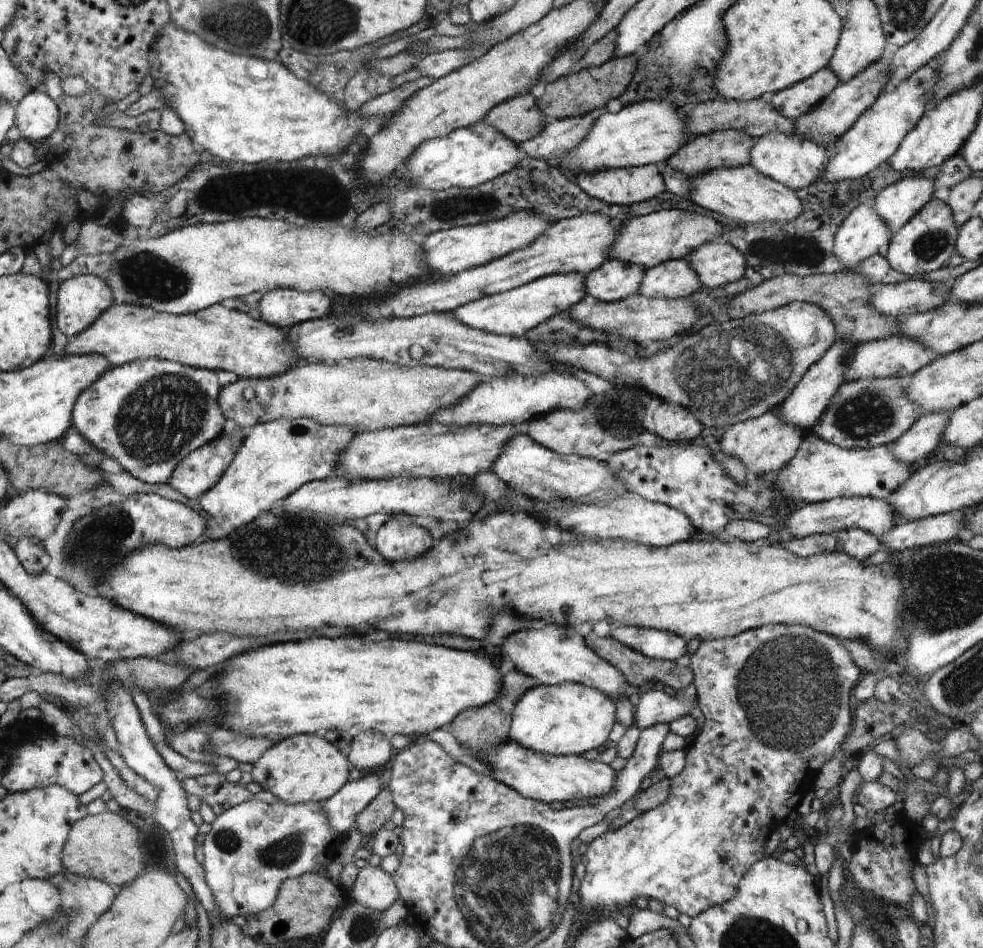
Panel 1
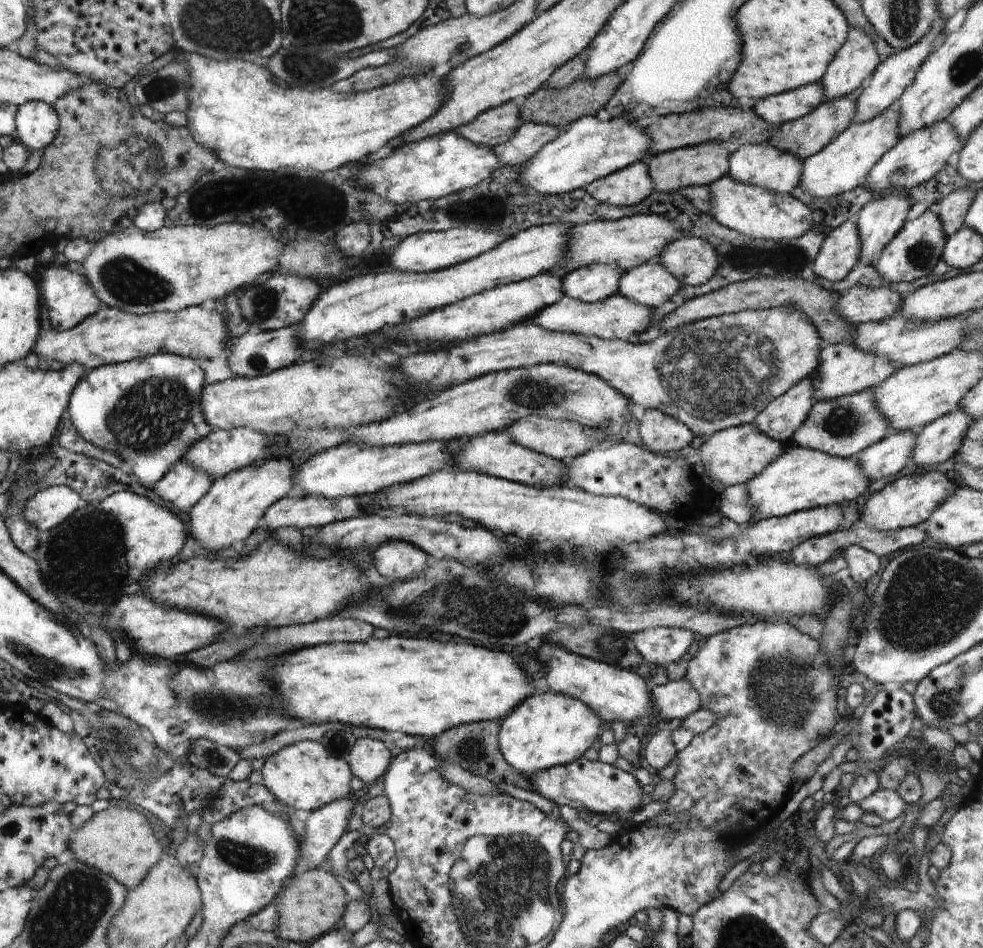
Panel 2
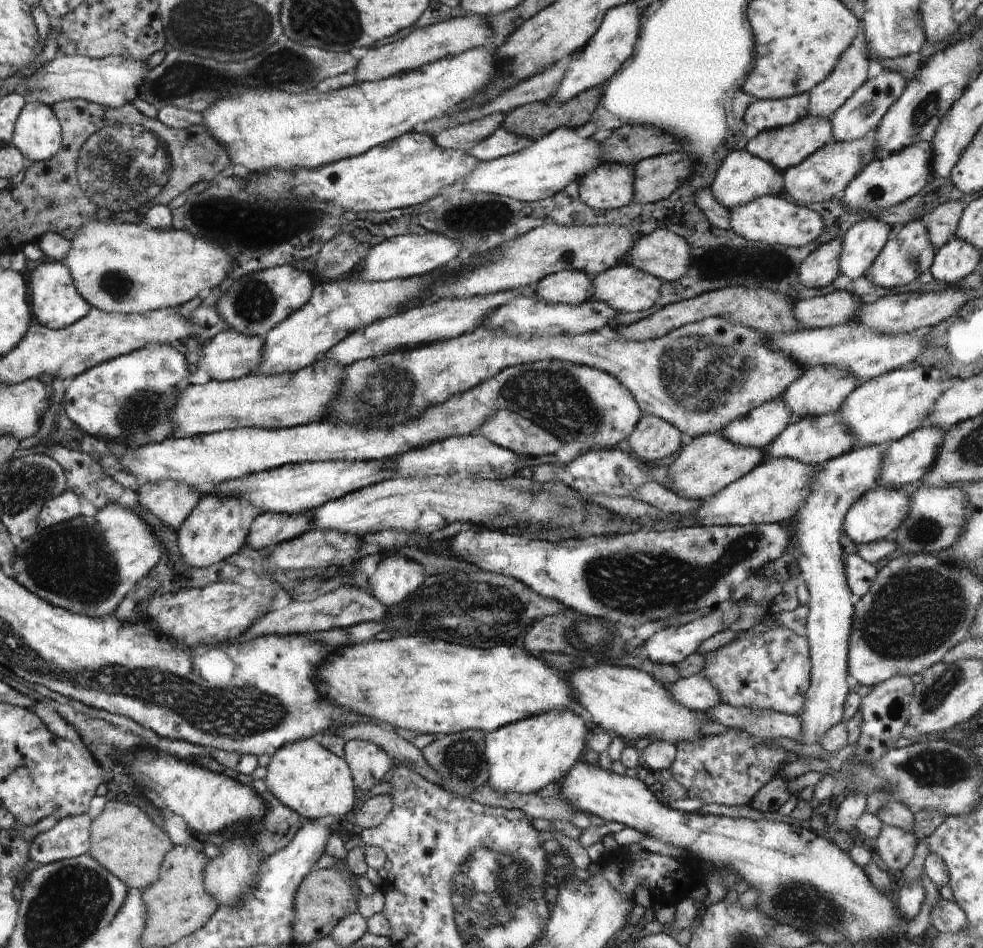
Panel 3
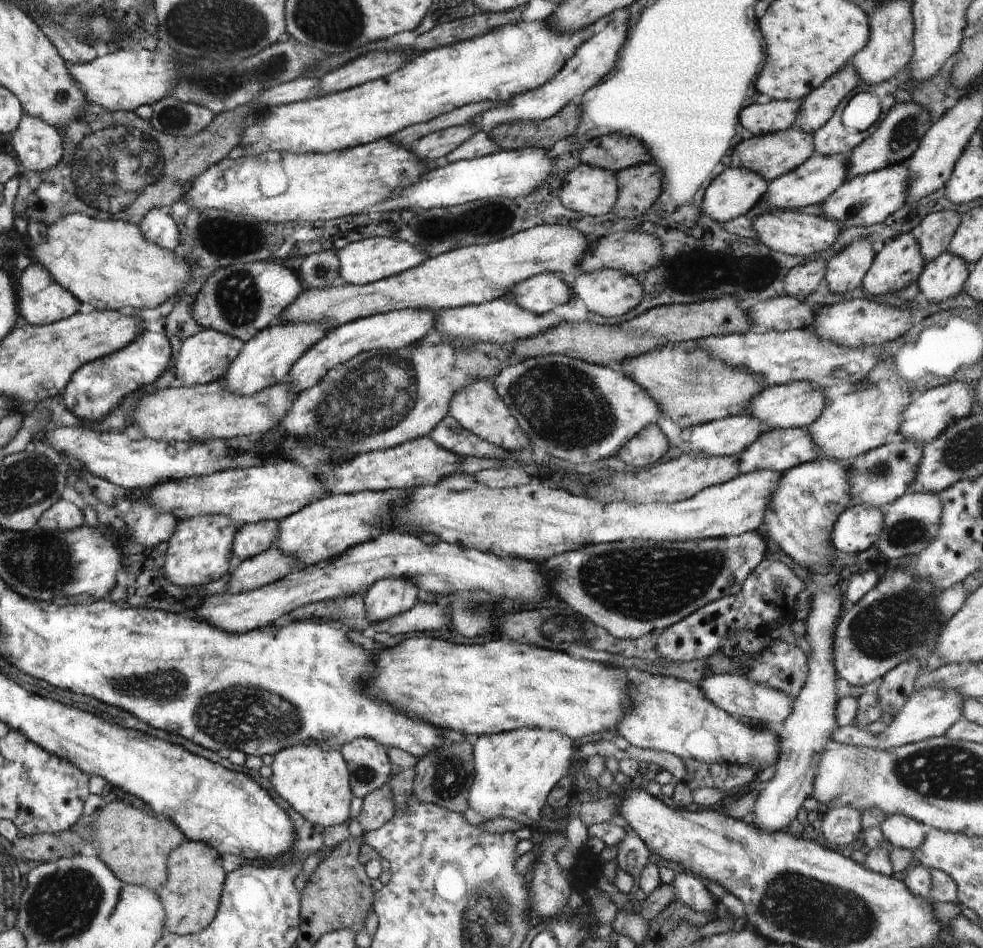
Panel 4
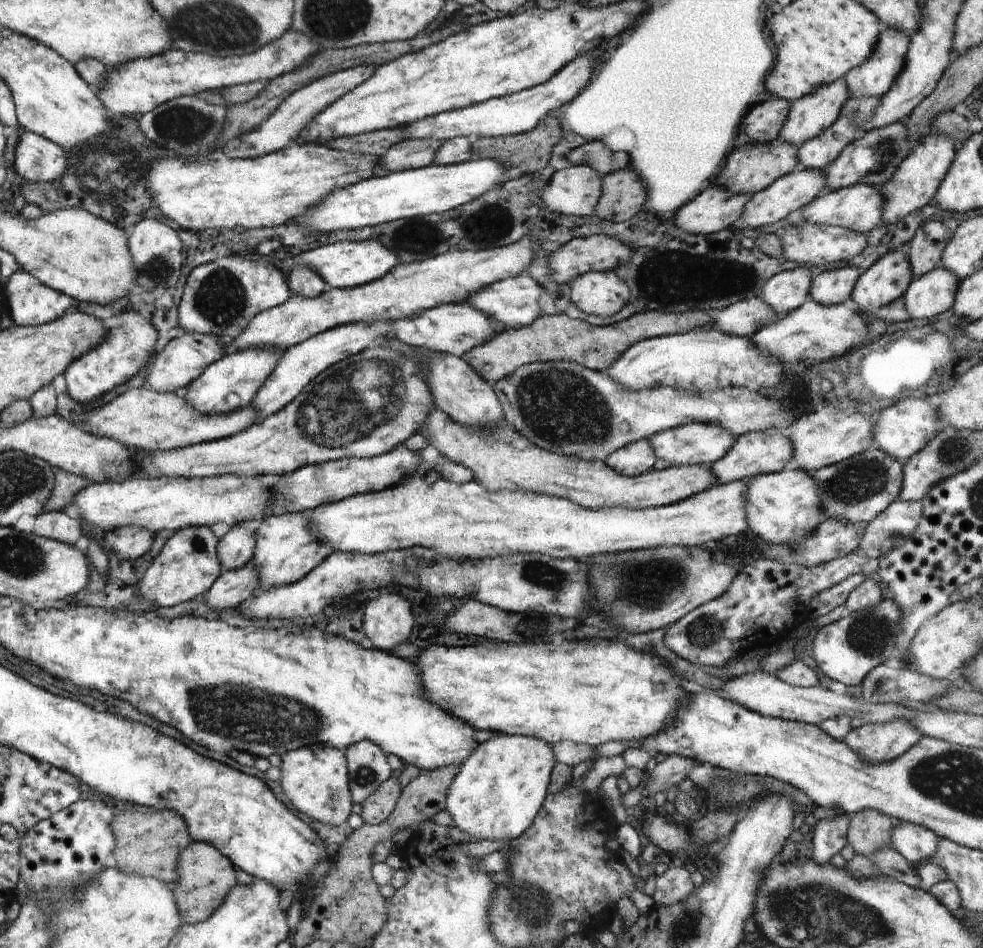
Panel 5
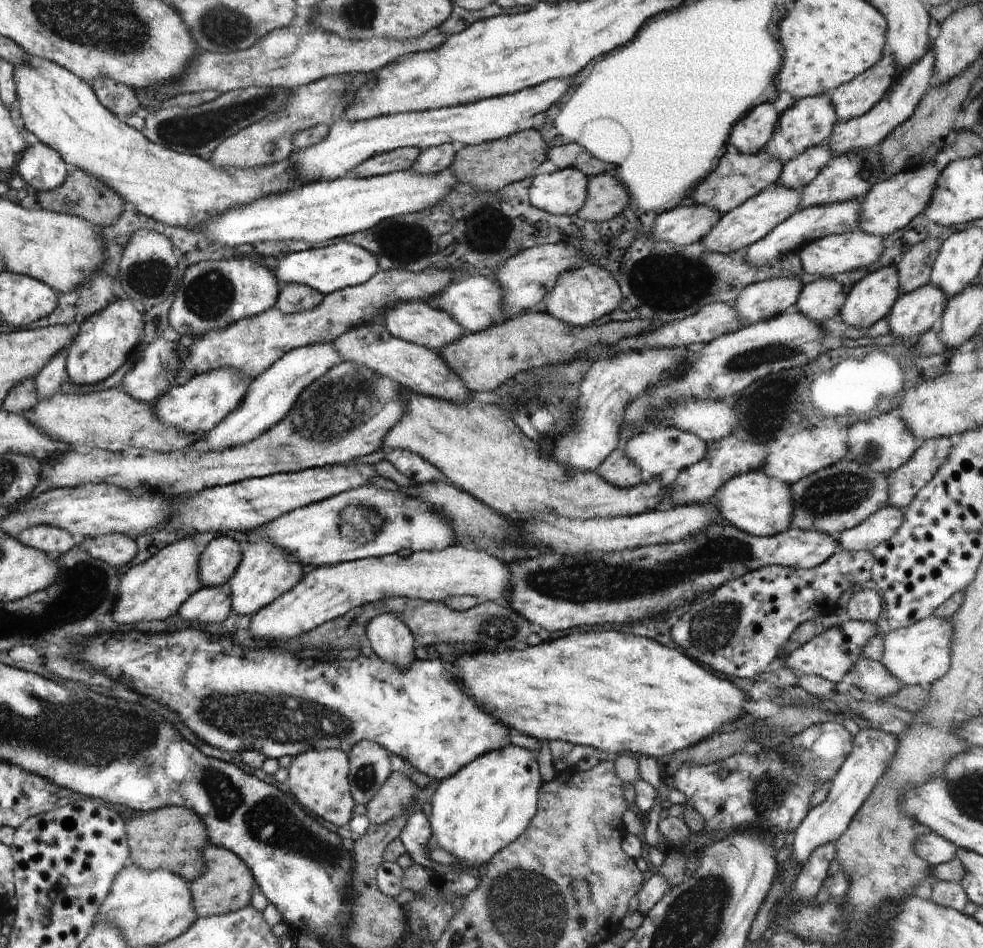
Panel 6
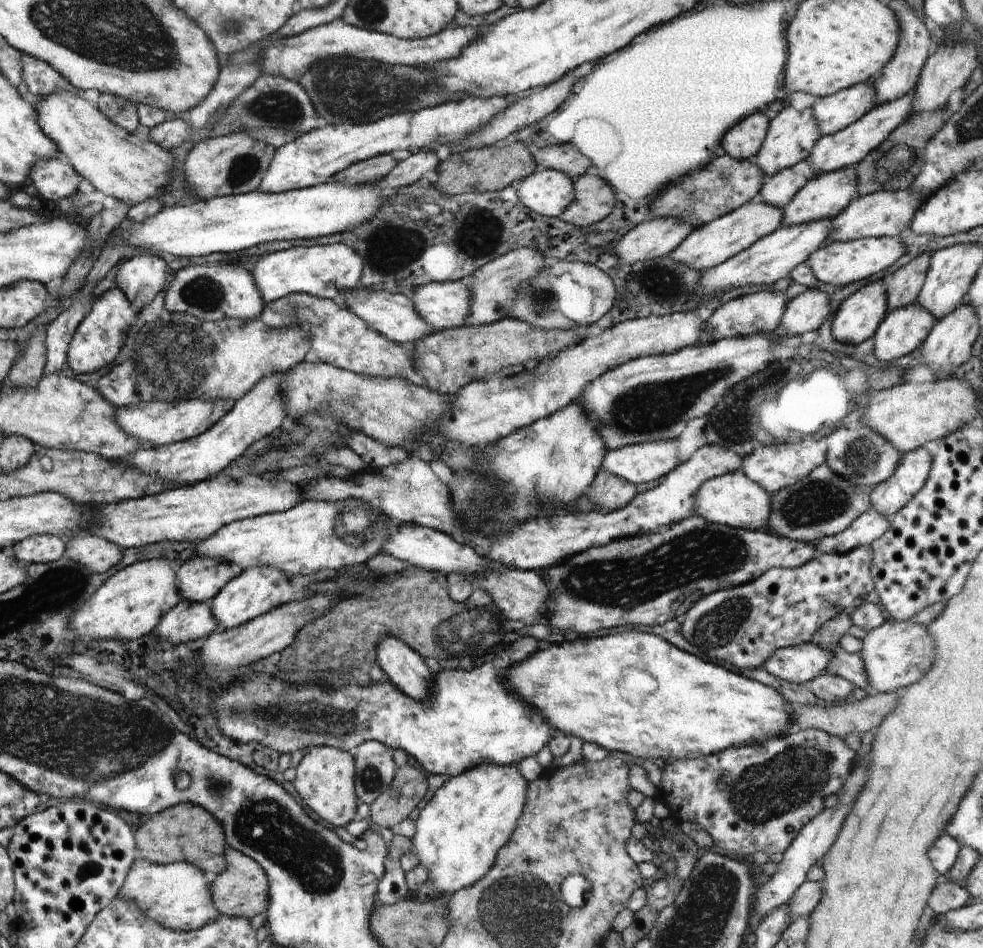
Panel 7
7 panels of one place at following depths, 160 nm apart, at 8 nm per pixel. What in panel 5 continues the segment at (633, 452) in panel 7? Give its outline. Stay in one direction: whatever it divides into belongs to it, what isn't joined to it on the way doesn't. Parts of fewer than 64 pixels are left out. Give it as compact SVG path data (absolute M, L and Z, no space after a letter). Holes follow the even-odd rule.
M687 422L682 426L668 429L648 438L655 450L657 458L668 460L672 465L709 465L720 460L736 440L730 431L720 425L710 423Z

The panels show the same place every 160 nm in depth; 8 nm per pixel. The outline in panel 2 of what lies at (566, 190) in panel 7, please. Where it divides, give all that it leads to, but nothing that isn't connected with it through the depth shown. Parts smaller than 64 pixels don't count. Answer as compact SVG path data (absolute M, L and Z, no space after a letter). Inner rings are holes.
M638 161L622 170L591 182L586 192L598 202L612 206L636 206L655 188L647 161Z

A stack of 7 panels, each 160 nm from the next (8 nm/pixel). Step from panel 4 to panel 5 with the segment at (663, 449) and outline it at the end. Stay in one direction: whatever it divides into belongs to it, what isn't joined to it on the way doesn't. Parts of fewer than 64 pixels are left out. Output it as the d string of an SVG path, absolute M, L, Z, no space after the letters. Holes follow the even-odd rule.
M640 439L610 453L604 462L617 473L633 477L656 464L657 456L648 439Z

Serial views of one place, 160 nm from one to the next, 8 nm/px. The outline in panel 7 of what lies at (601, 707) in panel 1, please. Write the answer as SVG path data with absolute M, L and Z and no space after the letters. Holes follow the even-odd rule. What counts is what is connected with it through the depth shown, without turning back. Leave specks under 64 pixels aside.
M482 764L468 770L440 786L435 791L432 800L423 803L416 820L416 834L411 839L418 859L418 866L428 870L428 881L444 896L452 896L462 888L472 887L483 878L494 866L498 852L514 832L518 816L526 805L526 784L516 765L494 766Z

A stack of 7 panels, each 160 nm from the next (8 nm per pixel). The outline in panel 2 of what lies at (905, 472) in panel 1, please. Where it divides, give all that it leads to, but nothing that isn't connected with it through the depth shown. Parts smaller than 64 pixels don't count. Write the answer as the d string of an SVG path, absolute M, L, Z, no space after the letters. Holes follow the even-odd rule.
M789 445L774 462L747 482L752 512L781 517L814 507L856 502L868 490L871 480L855 457L835 457L803 446Z

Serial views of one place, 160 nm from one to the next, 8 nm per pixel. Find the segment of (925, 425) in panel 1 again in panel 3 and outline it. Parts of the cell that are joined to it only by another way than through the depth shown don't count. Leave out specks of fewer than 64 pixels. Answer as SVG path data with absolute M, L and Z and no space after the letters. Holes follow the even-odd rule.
M884 444L856 446L850 452L818 466L817 474L811 479L811 493L792 520L793 536L800 544L796 553L800 555L800 576L806 582L810 594L806 638L811 658L811 683L806 691L807 701L803 712L798 715L803 722L803 734L797 737L797 741L806 747L806 751L796 752L799 759L820 759L817 754L822 749L819 745L821 736L844 716L844 703L850 690L847 683L850 678L847 654L854 607L845 575L845 555L840 545L840 532L848 509L866 491L880 485L886 449L887 445Z

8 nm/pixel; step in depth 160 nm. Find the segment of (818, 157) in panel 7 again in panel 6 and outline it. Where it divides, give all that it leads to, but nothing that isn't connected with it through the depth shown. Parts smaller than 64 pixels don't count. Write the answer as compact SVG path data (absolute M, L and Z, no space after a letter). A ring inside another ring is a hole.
M930 50L922 58L913 62L909 69L900 73L893 85L890 86L890 90L886 92L885 97L880 102L877 102L866 114L835 125L828 138L828 144L835 156L846 153L855 155L860 148L870 148L881 143L894 128L900 126L907 118L912 116L921 98L934 85L934 80L935 54Z

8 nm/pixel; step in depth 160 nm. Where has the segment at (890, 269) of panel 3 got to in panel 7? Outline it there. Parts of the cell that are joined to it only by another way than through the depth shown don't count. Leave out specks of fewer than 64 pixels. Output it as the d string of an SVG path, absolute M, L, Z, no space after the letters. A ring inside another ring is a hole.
M884 281L866 284L840 304L831 321L832 338L857 346L874 336L887 314Z

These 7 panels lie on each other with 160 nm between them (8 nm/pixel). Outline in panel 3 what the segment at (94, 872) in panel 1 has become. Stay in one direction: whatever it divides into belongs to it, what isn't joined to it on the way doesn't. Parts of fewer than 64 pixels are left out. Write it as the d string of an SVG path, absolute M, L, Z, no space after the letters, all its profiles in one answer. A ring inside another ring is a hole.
M107 801L102 813L91 821L90 832L88 854L127 887L144 890L158 882L164 854L172 848L172 844L168 836L156 828L156 824L152 824L140 808L126 802Z

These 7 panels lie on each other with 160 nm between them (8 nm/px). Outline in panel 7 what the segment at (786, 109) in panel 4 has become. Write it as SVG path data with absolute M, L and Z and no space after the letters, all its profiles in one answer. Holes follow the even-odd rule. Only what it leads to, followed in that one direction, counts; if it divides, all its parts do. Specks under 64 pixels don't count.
M754 111L754 114L738 122L722 138L722 148L726 155L740 161L753 158L762 147L768 133L769 122L764 111Z

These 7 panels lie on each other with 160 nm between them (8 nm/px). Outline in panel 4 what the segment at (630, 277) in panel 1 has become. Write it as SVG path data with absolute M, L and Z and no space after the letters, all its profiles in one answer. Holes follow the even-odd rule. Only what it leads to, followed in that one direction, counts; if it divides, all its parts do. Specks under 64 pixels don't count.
M555 273L531 276L513 286L508 298L531 313L548 313L552 308L570 302L574 293L571 279L561 278Z

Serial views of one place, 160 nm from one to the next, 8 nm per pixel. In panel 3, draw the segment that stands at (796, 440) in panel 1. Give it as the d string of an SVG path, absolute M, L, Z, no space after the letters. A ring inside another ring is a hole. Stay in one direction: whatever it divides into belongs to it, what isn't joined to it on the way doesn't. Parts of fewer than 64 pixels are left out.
M720 433L702 435L687 440L681 448L680 456L670 465L669 475L674 480L674 487L670 490L690 500L705 501L748 474L764 460L767 457L762 449L733 443Z

